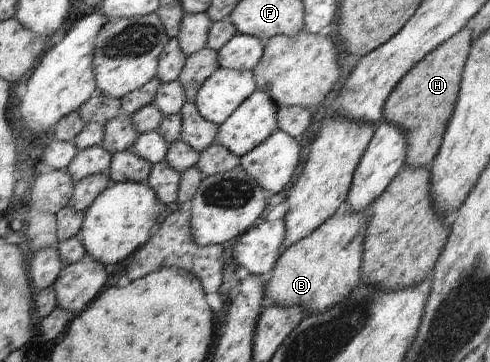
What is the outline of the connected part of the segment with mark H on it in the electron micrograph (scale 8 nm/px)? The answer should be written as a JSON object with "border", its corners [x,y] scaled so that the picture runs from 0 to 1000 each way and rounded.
{"border":[[[955,69],[857,163],[788,273],[778,334],[814,348],[829,373],[833,398],[827,459],[876,464],[892,428],[935,271],[963,108],[961,72]]]}

